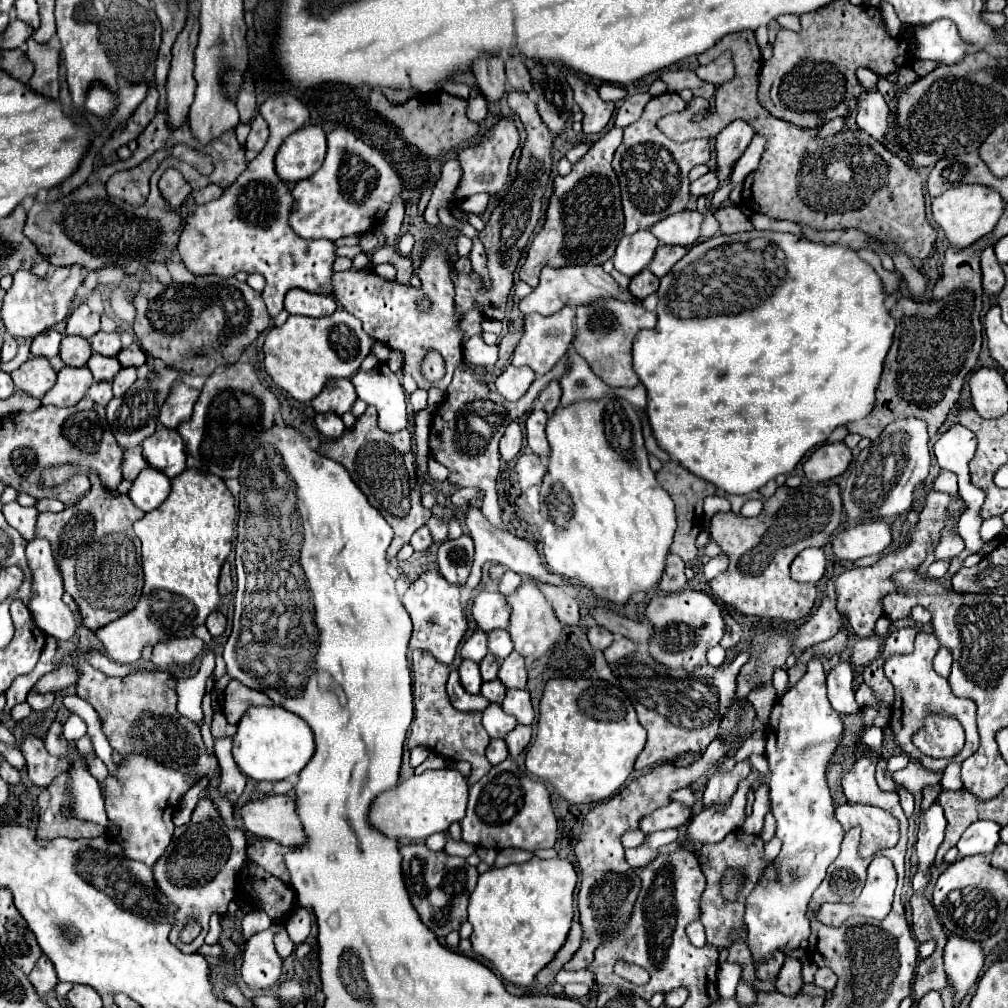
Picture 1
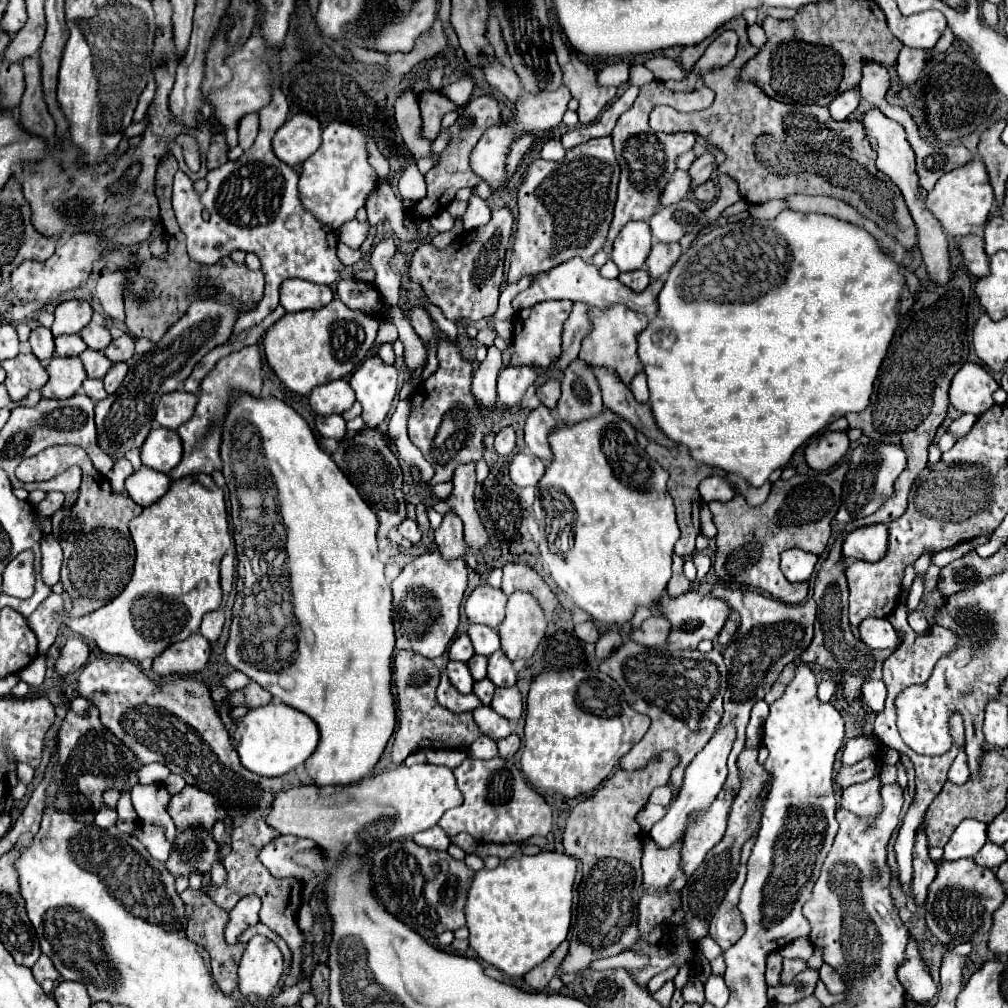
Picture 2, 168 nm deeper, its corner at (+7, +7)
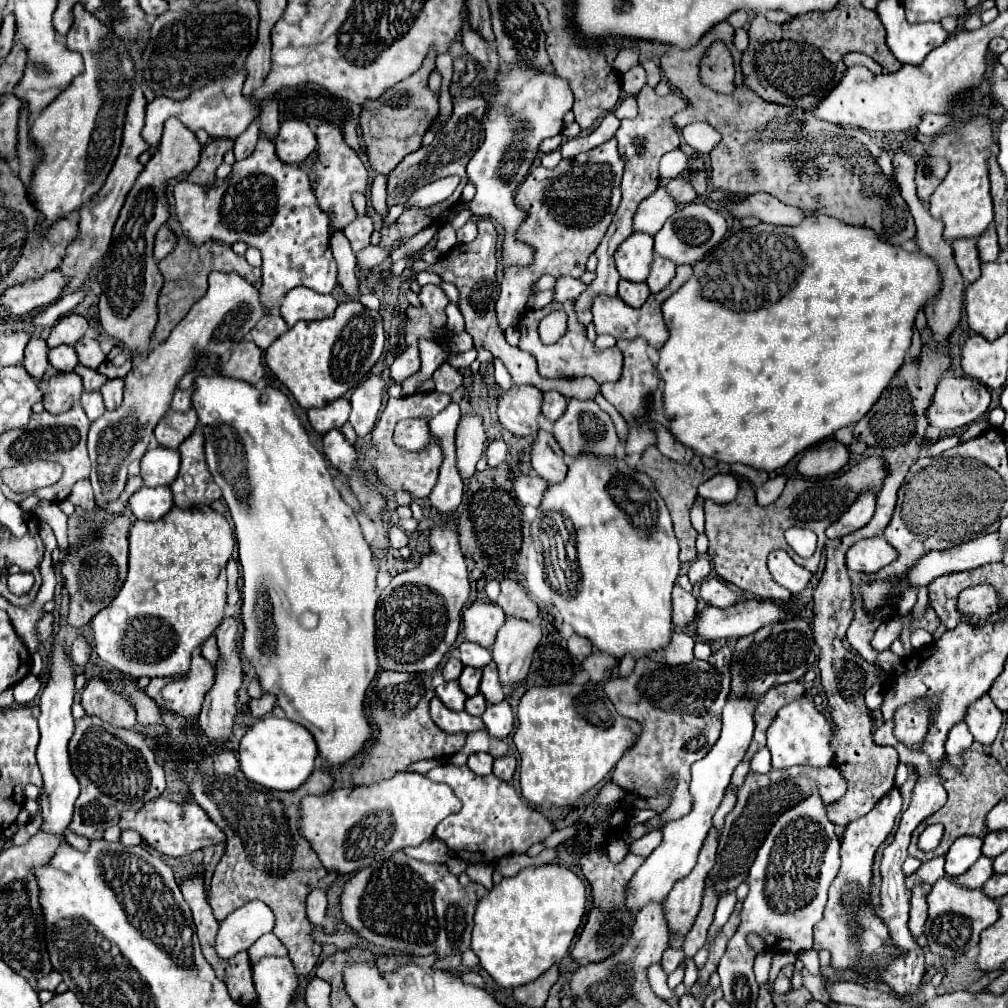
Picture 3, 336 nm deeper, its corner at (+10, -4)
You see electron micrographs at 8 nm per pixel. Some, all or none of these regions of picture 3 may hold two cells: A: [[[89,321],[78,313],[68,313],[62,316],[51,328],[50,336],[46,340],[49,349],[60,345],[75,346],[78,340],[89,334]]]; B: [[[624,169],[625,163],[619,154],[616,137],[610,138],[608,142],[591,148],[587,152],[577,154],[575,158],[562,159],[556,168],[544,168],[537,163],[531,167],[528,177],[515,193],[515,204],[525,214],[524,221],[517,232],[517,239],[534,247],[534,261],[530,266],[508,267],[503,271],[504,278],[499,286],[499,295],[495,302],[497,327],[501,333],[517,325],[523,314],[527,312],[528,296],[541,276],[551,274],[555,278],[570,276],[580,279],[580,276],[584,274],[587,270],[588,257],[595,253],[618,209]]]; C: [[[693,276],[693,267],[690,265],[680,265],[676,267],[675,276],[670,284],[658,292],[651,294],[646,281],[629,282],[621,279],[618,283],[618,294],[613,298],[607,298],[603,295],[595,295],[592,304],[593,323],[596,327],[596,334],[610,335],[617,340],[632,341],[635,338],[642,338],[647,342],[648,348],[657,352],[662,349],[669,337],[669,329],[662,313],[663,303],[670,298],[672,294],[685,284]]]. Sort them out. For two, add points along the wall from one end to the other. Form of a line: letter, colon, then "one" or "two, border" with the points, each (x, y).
A: one
B: one
C: two, border (617, 294), (633, 307), (640, 307), (651, 294)

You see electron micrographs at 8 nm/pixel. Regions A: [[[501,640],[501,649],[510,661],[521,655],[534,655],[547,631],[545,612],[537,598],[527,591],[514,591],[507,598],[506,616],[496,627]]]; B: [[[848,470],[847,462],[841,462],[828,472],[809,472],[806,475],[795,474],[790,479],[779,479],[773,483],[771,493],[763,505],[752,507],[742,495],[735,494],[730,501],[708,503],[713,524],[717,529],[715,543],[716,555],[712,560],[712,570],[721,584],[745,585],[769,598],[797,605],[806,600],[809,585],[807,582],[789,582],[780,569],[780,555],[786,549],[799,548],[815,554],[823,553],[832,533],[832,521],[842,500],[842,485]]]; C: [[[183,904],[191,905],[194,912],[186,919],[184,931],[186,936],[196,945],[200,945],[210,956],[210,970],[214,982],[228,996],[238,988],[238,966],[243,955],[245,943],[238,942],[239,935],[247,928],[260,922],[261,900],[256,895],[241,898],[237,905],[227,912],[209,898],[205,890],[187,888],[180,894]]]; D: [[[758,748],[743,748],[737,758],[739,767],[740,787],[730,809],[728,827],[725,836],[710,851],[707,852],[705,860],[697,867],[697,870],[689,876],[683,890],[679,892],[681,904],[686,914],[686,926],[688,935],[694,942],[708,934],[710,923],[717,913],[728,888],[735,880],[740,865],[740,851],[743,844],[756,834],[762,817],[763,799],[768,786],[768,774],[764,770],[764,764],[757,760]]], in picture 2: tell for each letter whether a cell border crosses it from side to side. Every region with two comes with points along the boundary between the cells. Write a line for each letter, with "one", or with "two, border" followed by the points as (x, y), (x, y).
A: one
B: one
C: two, border (229, 912), (228, 921), (224, 927), (224, 938), (230, 943), (238, 942)
D: one

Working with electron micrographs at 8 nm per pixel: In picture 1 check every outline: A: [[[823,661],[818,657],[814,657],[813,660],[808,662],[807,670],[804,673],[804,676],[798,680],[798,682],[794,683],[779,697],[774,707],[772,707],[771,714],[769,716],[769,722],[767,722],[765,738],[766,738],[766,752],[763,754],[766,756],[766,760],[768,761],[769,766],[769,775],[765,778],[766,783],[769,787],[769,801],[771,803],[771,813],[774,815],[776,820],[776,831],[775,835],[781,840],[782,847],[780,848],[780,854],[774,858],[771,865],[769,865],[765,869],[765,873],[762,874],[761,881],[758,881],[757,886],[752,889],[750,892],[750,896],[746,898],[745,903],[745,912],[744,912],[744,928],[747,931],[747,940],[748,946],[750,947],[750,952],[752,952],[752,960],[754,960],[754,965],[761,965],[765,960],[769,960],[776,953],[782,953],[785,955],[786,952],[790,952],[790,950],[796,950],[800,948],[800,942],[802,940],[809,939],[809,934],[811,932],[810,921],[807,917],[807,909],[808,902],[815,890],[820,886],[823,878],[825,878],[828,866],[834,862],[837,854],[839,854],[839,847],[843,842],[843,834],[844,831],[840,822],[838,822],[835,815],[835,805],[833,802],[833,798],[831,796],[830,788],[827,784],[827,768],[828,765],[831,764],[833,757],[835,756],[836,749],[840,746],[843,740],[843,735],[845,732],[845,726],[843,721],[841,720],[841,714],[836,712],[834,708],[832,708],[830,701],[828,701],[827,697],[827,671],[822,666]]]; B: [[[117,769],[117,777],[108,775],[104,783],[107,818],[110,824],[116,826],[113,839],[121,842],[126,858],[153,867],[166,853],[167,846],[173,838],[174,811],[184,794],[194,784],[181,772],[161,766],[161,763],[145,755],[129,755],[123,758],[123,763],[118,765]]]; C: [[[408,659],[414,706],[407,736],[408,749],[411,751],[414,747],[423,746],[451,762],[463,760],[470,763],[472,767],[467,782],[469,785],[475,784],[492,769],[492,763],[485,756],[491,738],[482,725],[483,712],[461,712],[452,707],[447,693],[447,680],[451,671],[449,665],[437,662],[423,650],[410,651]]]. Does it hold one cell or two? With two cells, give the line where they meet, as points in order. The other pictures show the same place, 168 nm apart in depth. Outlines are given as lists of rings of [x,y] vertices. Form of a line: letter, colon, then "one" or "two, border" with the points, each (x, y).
A: one
B: one
C: one

